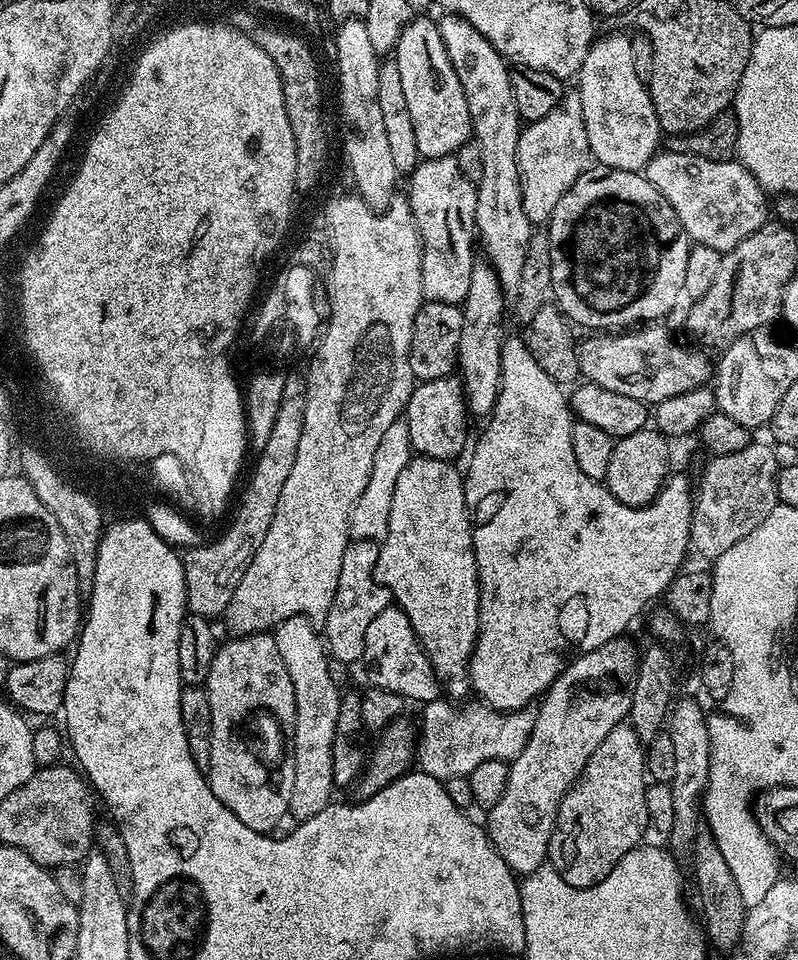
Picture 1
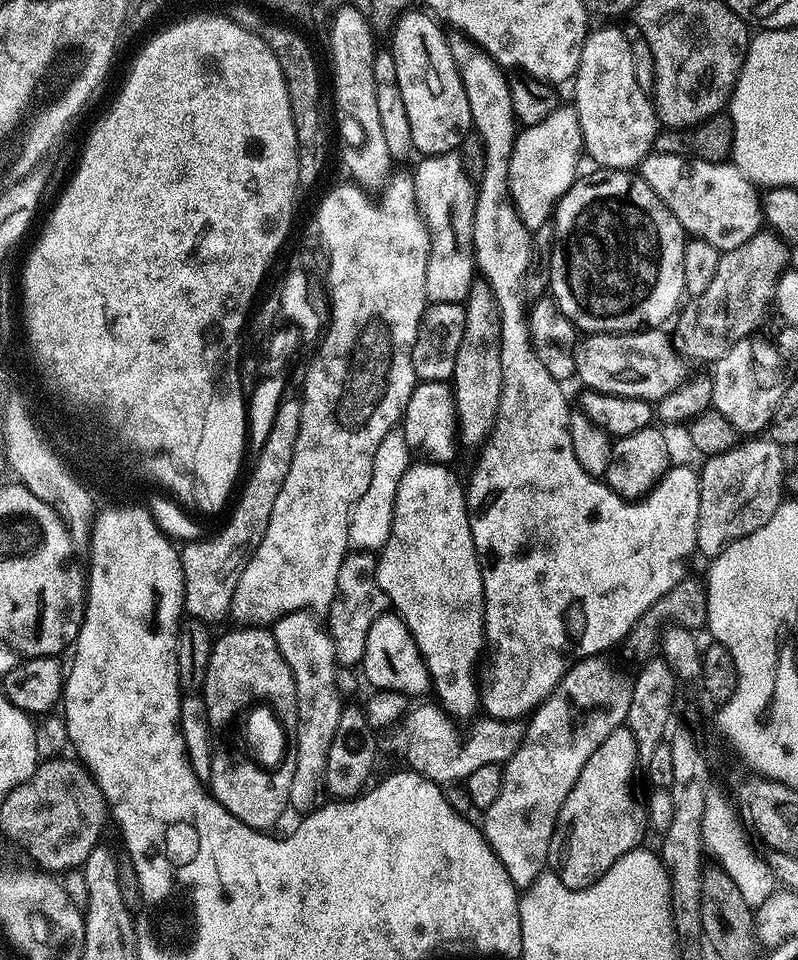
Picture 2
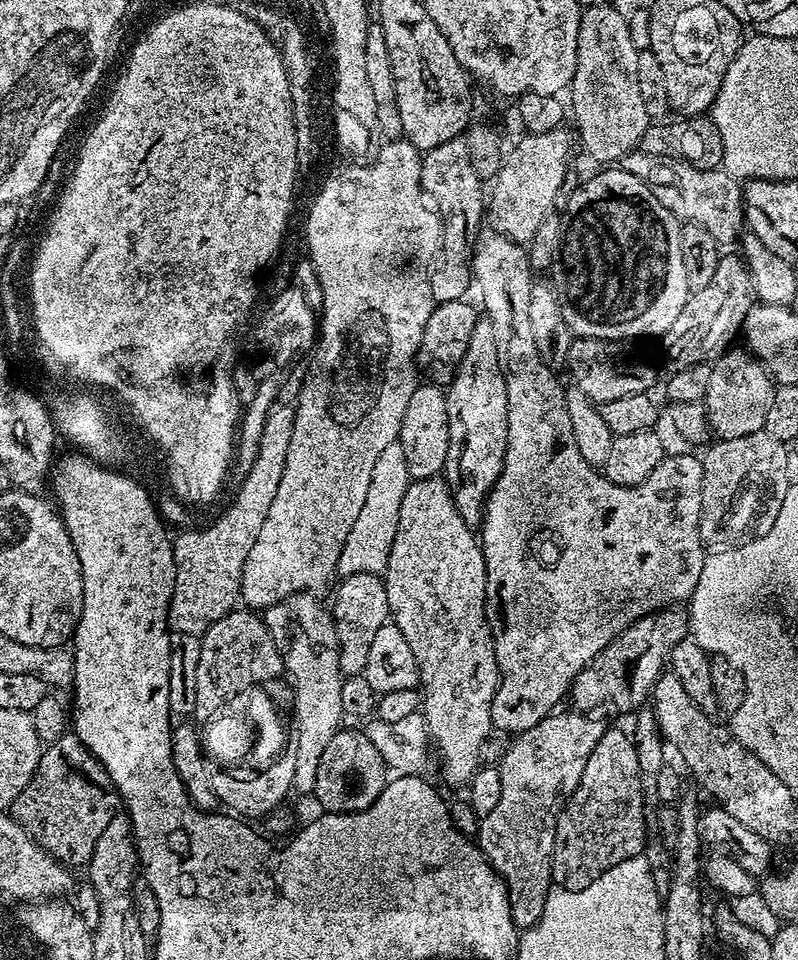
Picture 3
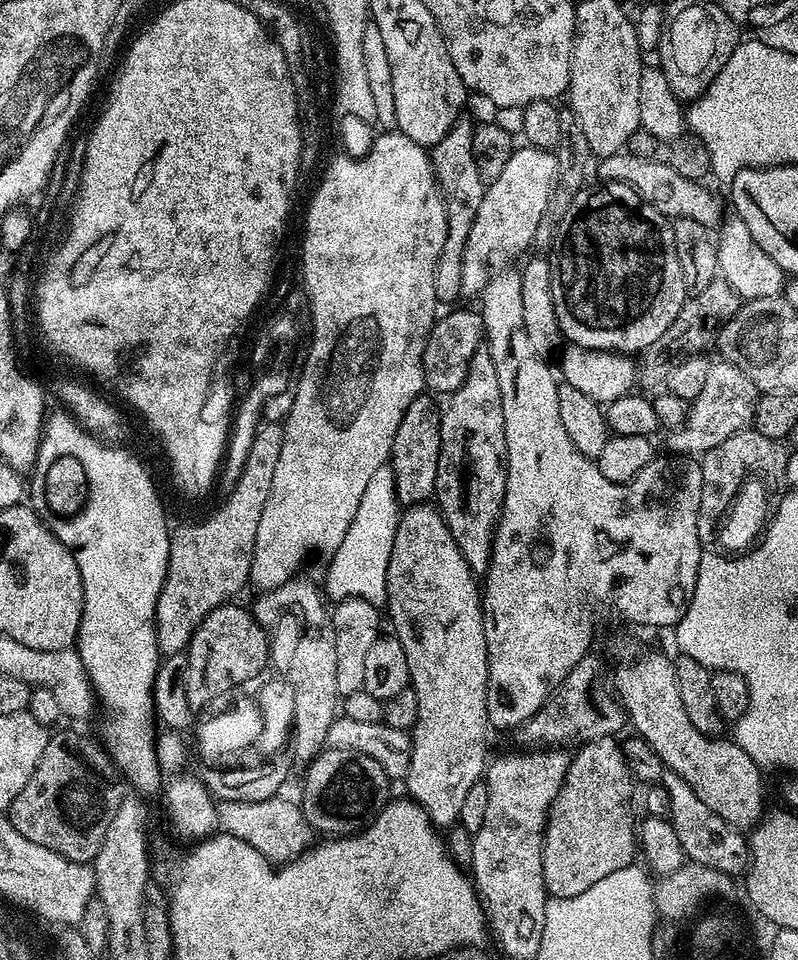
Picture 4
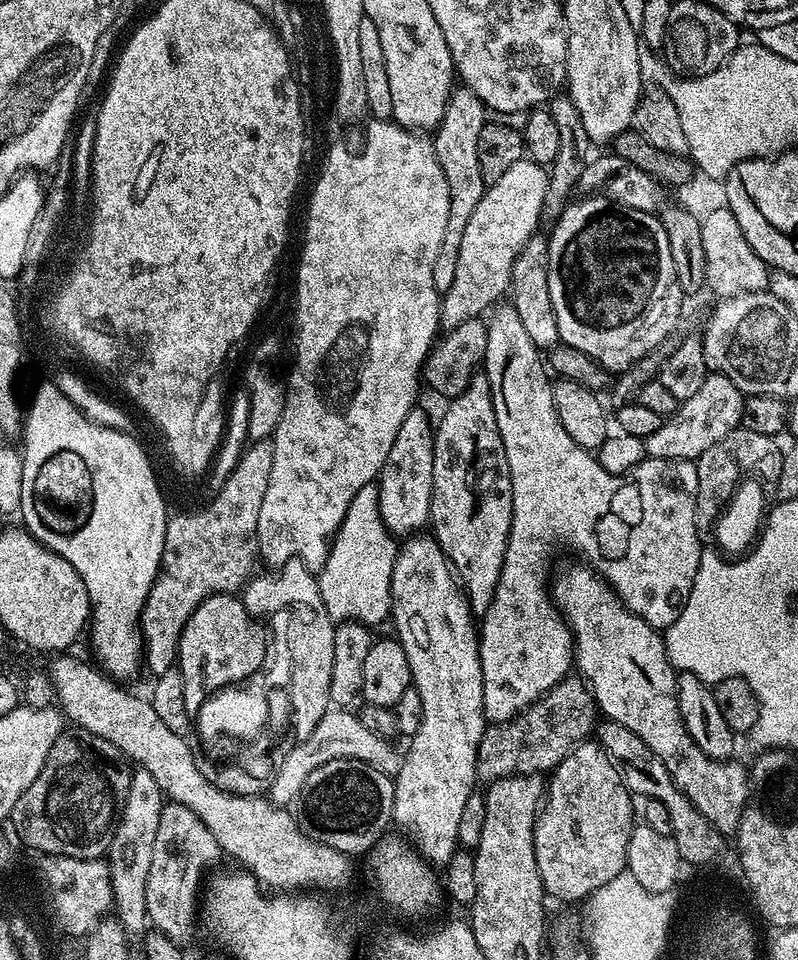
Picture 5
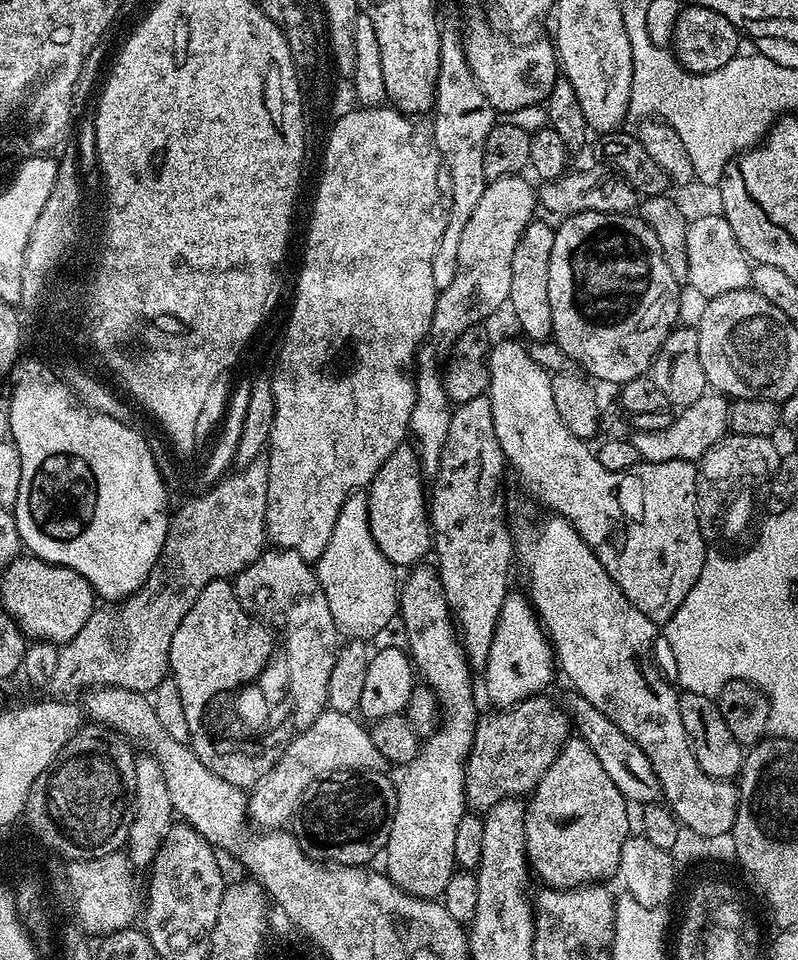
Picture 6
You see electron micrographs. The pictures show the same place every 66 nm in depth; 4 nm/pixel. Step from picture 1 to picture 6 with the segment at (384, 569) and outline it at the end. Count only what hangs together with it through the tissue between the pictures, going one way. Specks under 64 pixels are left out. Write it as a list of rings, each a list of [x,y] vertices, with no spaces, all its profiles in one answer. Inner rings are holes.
[[[416,566],[399,585],[399,623],[404,623],[407,651],[423,683],[434,690],[439,704],[439,725],[419,745],[419,752],[403,769],[404,777],[395,785],[396,808],[393,810],[386,847],[386,875],[396,887],[421,900],[443,897],[446,882],[457,871],[454,837],[458,822],[466,815],[464,767],[474,742],[478,719],[472,697],[473,669],[464,654],[458,629],[448,611],[446,594],[437,569]]]

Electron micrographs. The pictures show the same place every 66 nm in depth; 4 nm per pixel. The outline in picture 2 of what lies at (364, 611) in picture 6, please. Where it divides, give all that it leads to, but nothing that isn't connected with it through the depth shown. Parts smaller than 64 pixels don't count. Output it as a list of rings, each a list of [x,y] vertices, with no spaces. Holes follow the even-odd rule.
[[[394,427],[383,438],[374,454],[373,469],[371,470],[370,484],[362,494],[352,510],[351,524],[348,527],[349,545],[357,551],[378,552],[388,541],[392,529],[394,500],[397,497],[398,484],[402,475],[412,463],[412,453],[406,438],[399,427]]]

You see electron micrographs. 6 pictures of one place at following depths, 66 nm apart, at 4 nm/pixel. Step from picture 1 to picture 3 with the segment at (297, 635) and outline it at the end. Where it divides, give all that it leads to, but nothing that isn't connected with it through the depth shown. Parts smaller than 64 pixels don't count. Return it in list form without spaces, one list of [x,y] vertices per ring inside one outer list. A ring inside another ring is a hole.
[[[297,592],[283,603],[287,616],[296,620],[288,626],[289,648],[284,652],[284,666],[287,679],[292,679],[292,708],[296,711],[294,731],[298,742],[290,779],[293,789],[300,794],[314,792],[322,754],[330,738],[342,728],[340,720],[345,719],[341,703],[345,675],[338,662],[338,634],[331,611],[325,605],[323,608],[316,599],[315,595],[307,592]]]

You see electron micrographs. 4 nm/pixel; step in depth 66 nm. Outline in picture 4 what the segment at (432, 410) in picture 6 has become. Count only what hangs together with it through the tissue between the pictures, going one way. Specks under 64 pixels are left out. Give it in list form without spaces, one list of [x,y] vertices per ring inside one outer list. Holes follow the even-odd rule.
[[[523,147],[513,151],[502,174],[490,181],[485,187],[482,202],[478,202],[478,214],[474,214],[470,238],[466,238],[466,250],[462,254],[461,293],[465,297],[479,297],[494,270],[511,265],[508,263],[515,256],[523,257],[532,248],[534,230],[538,229],[554,186],[556,154],[546,148]]]

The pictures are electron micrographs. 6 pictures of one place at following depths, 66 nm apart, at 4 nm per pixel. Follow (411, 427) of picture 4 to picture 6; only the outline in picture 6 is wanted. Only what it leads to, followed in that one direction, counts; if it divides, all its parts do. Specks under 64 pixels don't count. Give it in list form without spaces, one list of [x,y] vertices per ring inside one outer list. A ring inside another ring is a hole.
[[[408,444],[397,447],[386,462],[375,472],[367,485],[367,512],[370,532],[381,554],[395,567],[413,567],[428,552],[434,541],[428,521],[428,498],[426,486],[422,484],[422,469],[415,449]]]

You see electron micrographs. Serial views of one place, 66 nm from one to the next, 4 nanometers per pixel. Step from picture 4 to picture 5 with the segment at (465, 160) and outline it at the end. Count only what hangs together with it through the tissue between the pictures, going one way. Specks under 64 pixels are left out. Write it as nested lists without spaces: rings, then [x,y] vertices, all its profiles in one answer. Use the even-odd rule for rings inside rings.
[[[456,86],[452,89],[442,122],[434,129],[438,166],[442,166],[442,174],[446,174],[446,186],[450,186],[450,218],[446,218],[446,238],[442,238],[438,258],[434,258],[434,286],[441,294],[450,290],[450,285],[454,283],[454,270],[458,267],[458,246],[462,246],[462,230],[466,230],[470,214],[474,214],[478,202],[482,202],[486,187],[482,169],[478,167],[478,134],[482,134],[482,126],[486,123],[484,115],[486,109],[481,100],[469,88]]]

